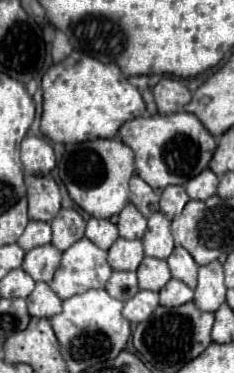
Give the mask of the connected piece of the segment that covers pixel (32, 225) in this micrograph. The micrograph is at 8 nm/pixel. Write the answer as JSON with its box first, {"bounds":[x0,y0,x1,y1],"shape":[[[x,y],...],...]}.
{"bounds":[17,222,51,252],"shape":[[[29,222],[17,244],[27,252],[35,246],[51,242],[51,226],[47,222]]]}

